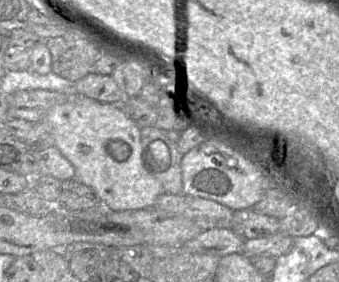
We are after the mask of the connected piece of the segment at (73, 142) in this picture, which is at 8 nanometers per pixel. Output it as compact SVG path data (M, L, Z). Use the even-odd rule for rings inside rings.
M74 95L67 102L52 107L42 120L47 121L47 123L51 126L51 132L55 138L55 146L73 165L75 169L75 178L81 183L91 187L98 195L104 206L107 206L114 211L152 208L154 207L157 198L164 193L161 182L156 177L154 177L144 166L142 159L141 128L139 128L134 120L132 120L124 113L119 104L101 103L83 95Z

